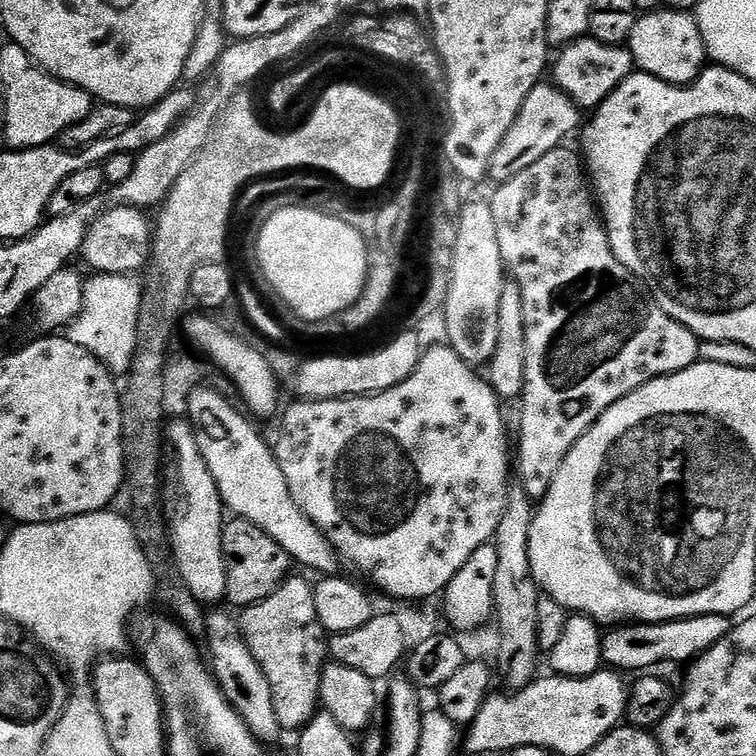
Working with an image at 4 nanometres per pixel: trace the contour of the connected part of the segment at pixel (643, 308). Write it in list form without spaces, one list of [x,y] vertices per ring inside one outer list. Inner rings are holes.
[[[568,146],[550,150],[550,154],[538,158],[538,162],[534,162],[534,166],[522,170],[522,174],[514,174],[514,178],[499,185],[495,191],[496,193],[490,197],[487,203],[490,206],[490,214],[494,216],[494,234],[498,236],[498,250],[504,259],[507,275],[511,277],[520,292],[520,305],[526,332],[524,394],[518,404],[520,407],[520,445],[516,450],[514,448],[514,476],[515,479],[516,476],[520,479],[519,487],[526,493],[529,501],[539,502],[550,490],[550,486],[554,482],[554,474],[558,474],[566,454],[570,454],[570,450],[576,445],[578,438],[582,438],[582,434],[586,434],[586,430],[590,430],[594,426],[594,422],[603,412],[610,410],[610,406],[614,406],[614,402],[626,398],[626,394],[638,390],[646,382],[681,372],[691,364],[697,363],[700,360],[701,341],[689,328],[682,326],[677,320],[670,319],[637,287],[628,268],[622,266],[622,262],[618,262],[608,241],[608,231],[604,228],[604,221],[598,211],[598,204],[594,199],[594,192],[590,187],[584,161],[579,151],[571,152]]]

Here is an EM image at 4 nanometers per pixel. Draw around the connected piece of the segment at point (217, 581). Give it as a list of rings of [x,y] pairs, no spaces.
[[[184,418],[170,424],[166,428],[166,444],[172,447],[172,461],[169,464],[167,461],[162,472],[162,507],[168,525],[168,541],[172,544],[172,560],[176,563],[182,582],[186,582],[186,590],[190,590],[190,594],[194,594],[201,604],[216,606],[219,600],[223,601],[226,597],[226,558],[222,550],[226,509],[218,494],[218,486],[206,466],[206,458],[202,458],[198,450],[192,425]]]

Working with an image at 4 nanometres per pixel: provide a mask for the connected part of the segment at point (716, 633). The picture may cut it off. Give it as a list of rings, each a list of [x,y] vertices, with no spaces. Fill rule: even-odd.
[[[702,614],[687,616],[681,620],[663,620],[657,624],[624,622],[613,632],[605,631],[602,635],[602,661],[609,669],[621,673],[640,674],[652,670],[655,664],[680,664],[691,662],[702,655],[710,646],[714,646],[734,627],[727,616]]]

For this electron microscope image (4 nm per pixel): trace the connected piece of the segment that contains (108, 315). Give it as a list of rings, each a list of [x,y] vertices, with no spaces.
[[[92,274],[84,281],[84,297],[82,298],[82,310],[73,324],[69,324],[66,335],[70,342],[90,350],[104,363],[109,372],[113,374],[126,374],[132,369],[134,350],[138,342],[138,314],[142,306],[142,294],[144,285],[135,275],[119,276],[118,274]]]

